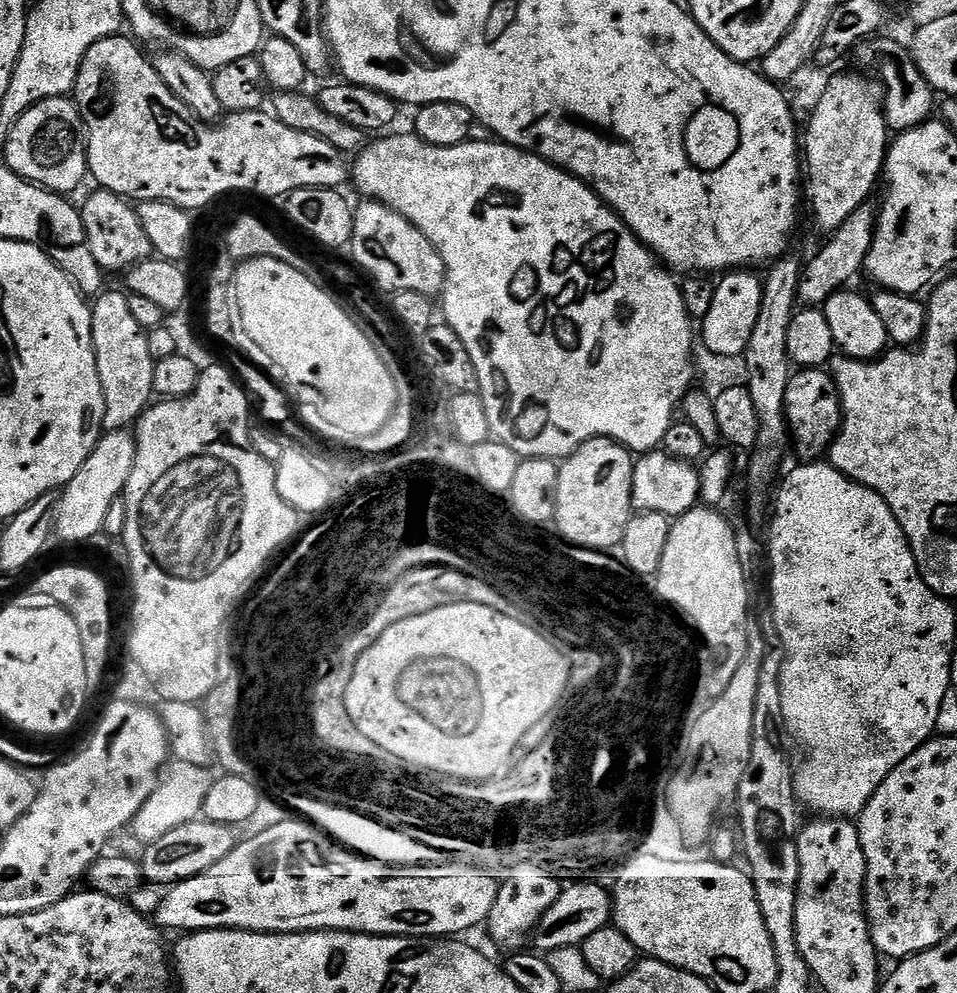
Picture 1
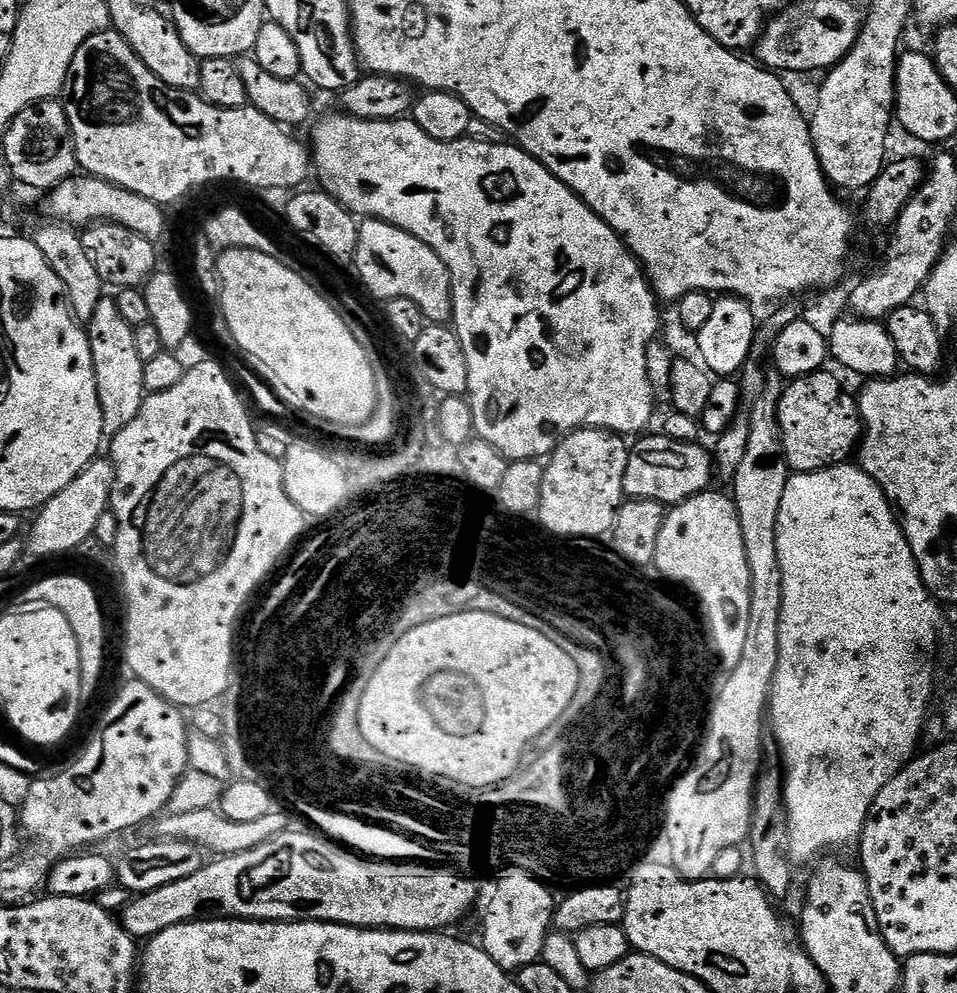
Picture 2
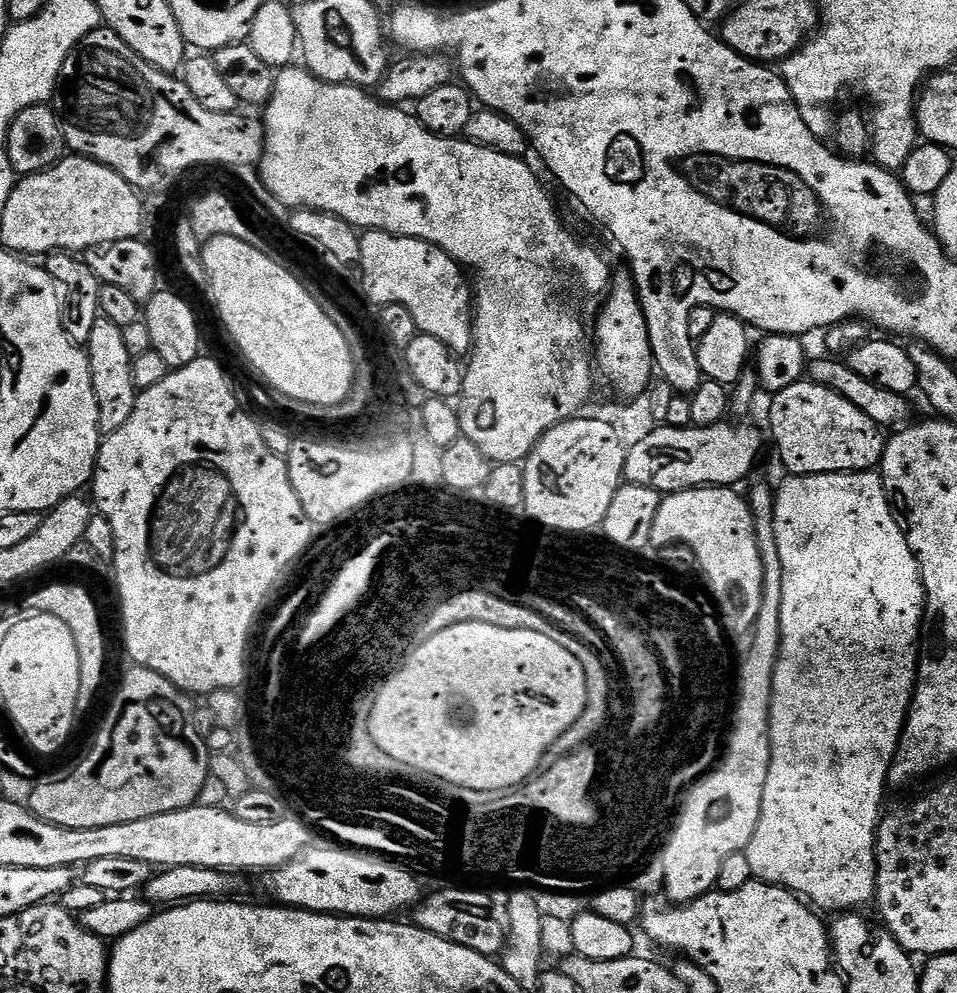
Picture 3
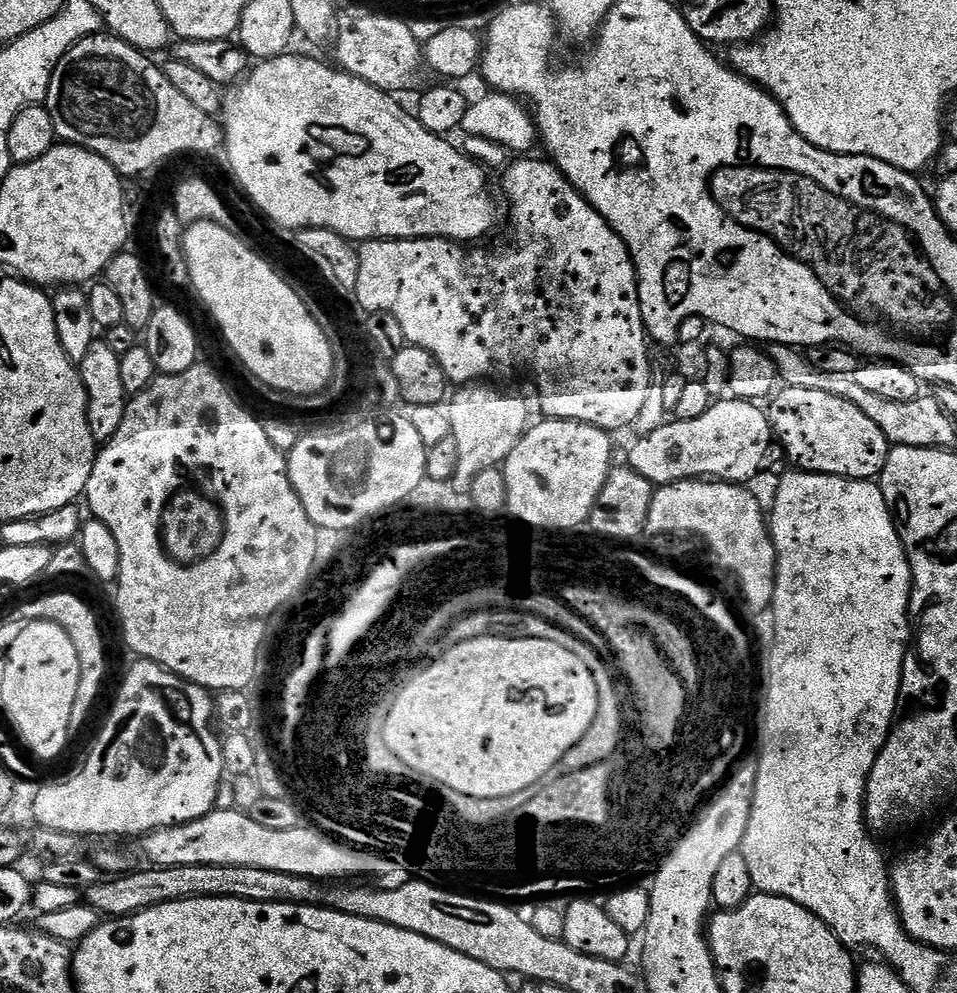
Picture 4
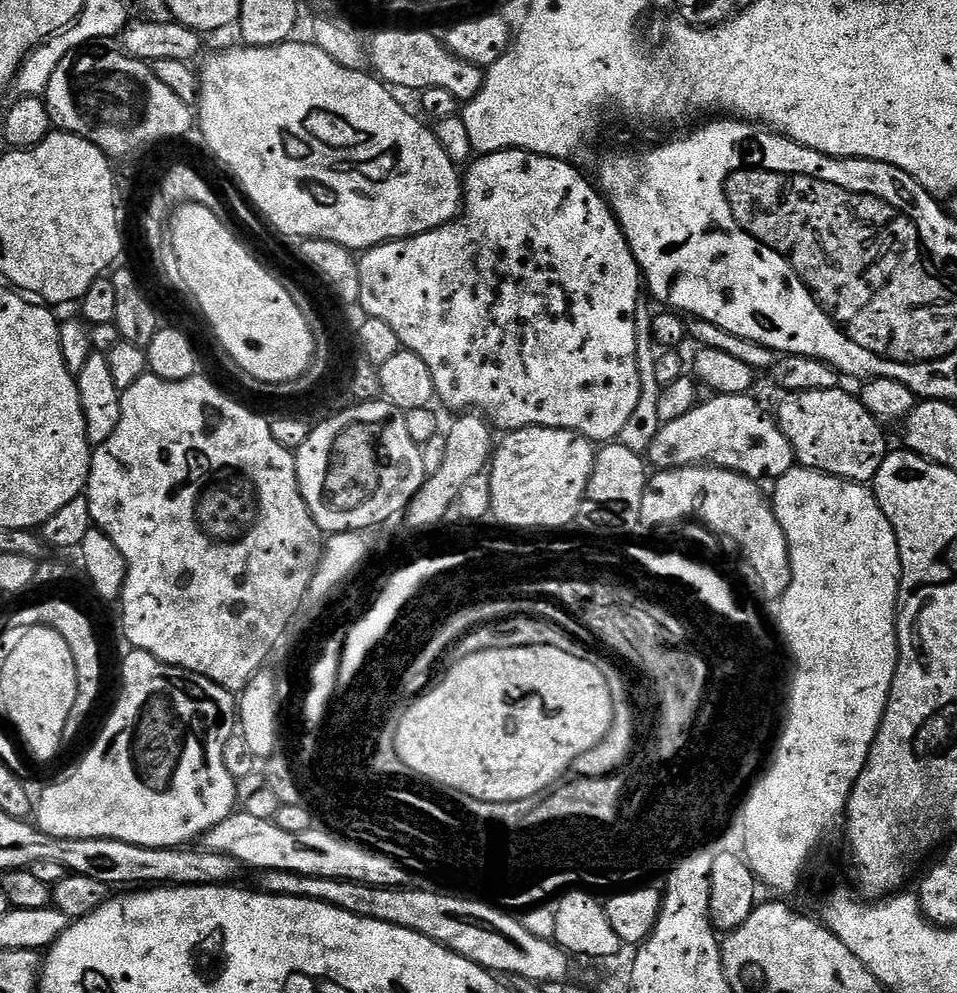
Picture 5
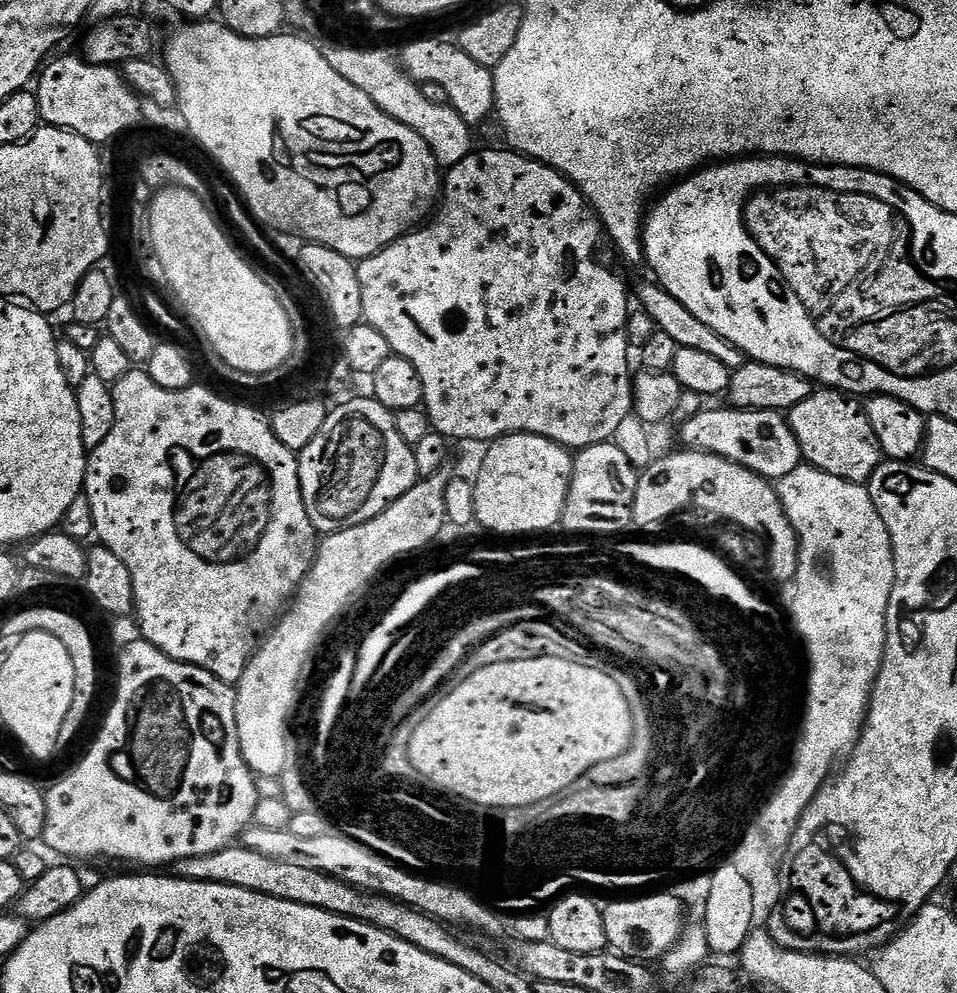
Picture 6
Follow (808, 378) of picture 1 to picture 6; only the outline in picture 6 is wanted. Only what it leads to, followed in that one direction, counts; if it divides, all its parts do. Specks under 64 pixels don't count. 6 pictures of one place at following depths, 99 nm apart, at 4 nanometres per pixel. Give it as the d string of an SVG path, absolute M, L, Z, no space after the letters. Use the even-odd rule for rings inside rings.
M835 390L813 391L806 402L798 402L786 419L798 438L800 455L812 467L846 482L867 485L874 470L882 463L880 443L870 426L863 403L847 392Z

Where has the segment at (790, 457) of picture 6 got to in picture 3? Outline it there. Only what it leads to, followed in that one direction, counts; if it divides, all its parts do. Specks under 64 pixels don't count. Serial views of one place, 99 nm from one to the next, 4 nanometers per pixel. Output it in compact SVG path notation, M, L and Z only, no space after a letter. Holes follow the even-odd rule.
M721 422L705 428L656 427L638 446L627 449L624 458L625 481L653 488L661 494L684 492L687 488L739 485L739 480L751 474L760 456L760 436L752 428L739 428L728 423Z

